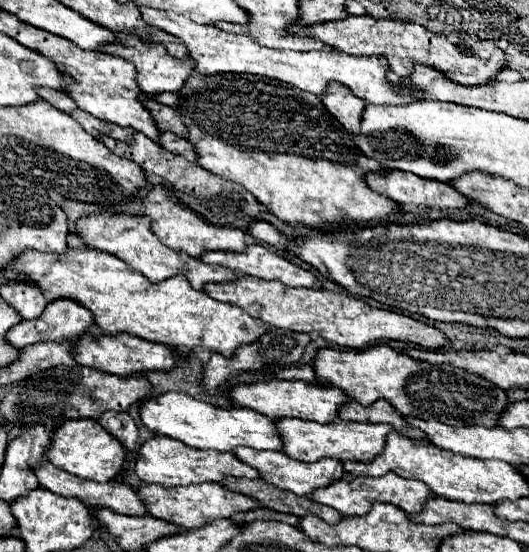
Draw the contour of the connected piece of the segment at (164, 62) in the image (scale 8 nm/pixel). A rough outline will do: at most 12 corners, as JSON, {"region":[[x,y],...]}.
{"region":[[117,33],[101,51],[131,61],[143,93],[181,91],[195,71],[159,43]]}

